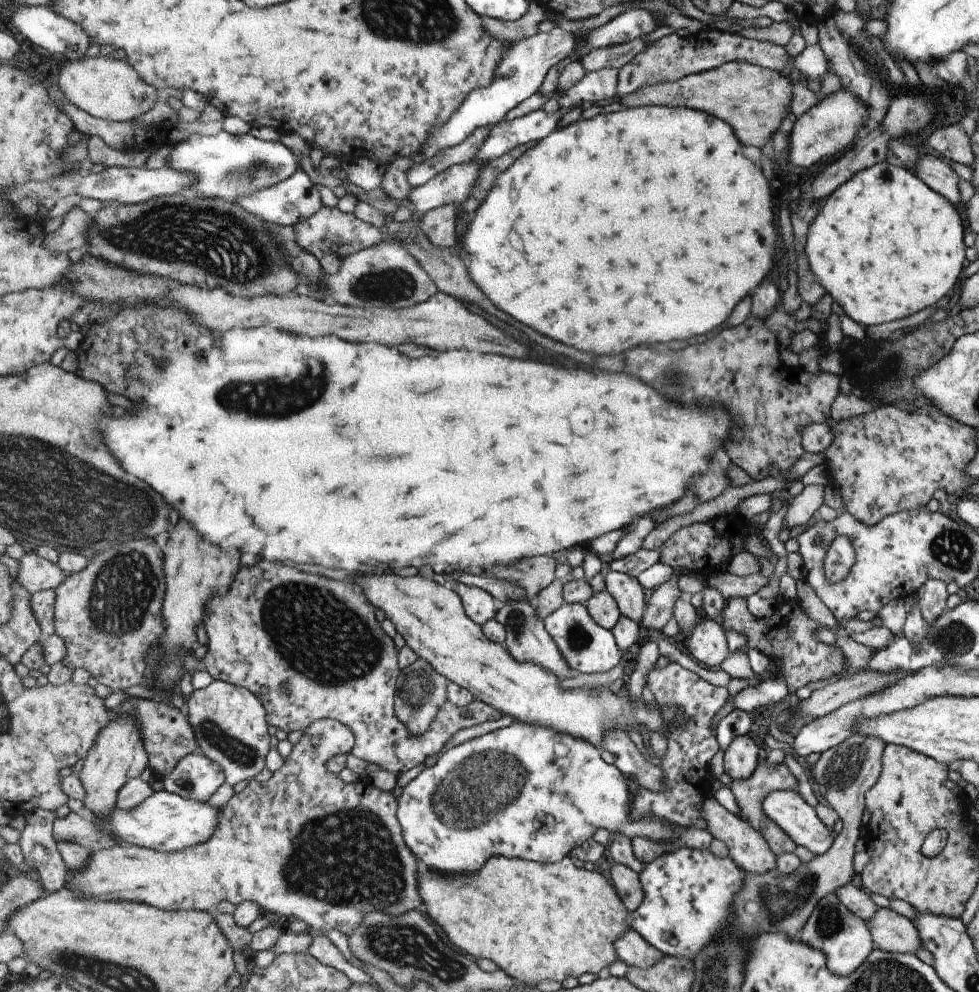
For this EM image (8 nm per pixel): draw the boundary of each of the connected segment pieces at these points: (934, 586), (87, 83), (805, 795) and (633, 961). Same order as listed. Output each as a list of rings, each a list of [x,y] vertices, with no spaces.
[[[927,580],[915,594],[917,594],[917,606],[923,614],[923,620],[927,626],[931,626],[943,612],[947,612],[945,600],[947,600],[947,590],[945,582],[941,580]]]
[[[111,56],[105,58],[89,58],[79,62],[67,62],[65,68],[59,70],[59,86],[67,100],[77,108],[89,112],[99,120],[111,122],[133,122],[135,118],[147,114],[155,108],[159,100],[159,88],[145,82],[137,68],[133,68],[127,60],[113,60]]]
[[[769,734],[765,736],[765,744],[767,744],[771,750],[781,750],[781,752],[785,752],[783,764],[785,764],[787,772],[789,772],[789,774],[795,778],[795,782],[797,782],[795,792],[801,796],[801,800],[803,800],[807,806],[811,806],[811,808],[815,810],[815,808],[817,808],[815,794],[813,794],[813,790],[811,790],[811,786],[809,786],[809,782],[807,782],[807,776],[805,776],[803,768],[799,766],[797,758],[795,758],[795,754],[793,754],[793,752],[795,752],[793,746],[791,746],[791,744],[785,744],[785,742],[777,742],[777,740],[771,738]]]
[[[629,928],[629,932],[621,940],[617,940],[615,950],[617,950],[619,960],[623,960],[629,968],[637,968],[637,970],[649,970],[663,958],[663,954],[659,950],[649,946],[631,928]]]

